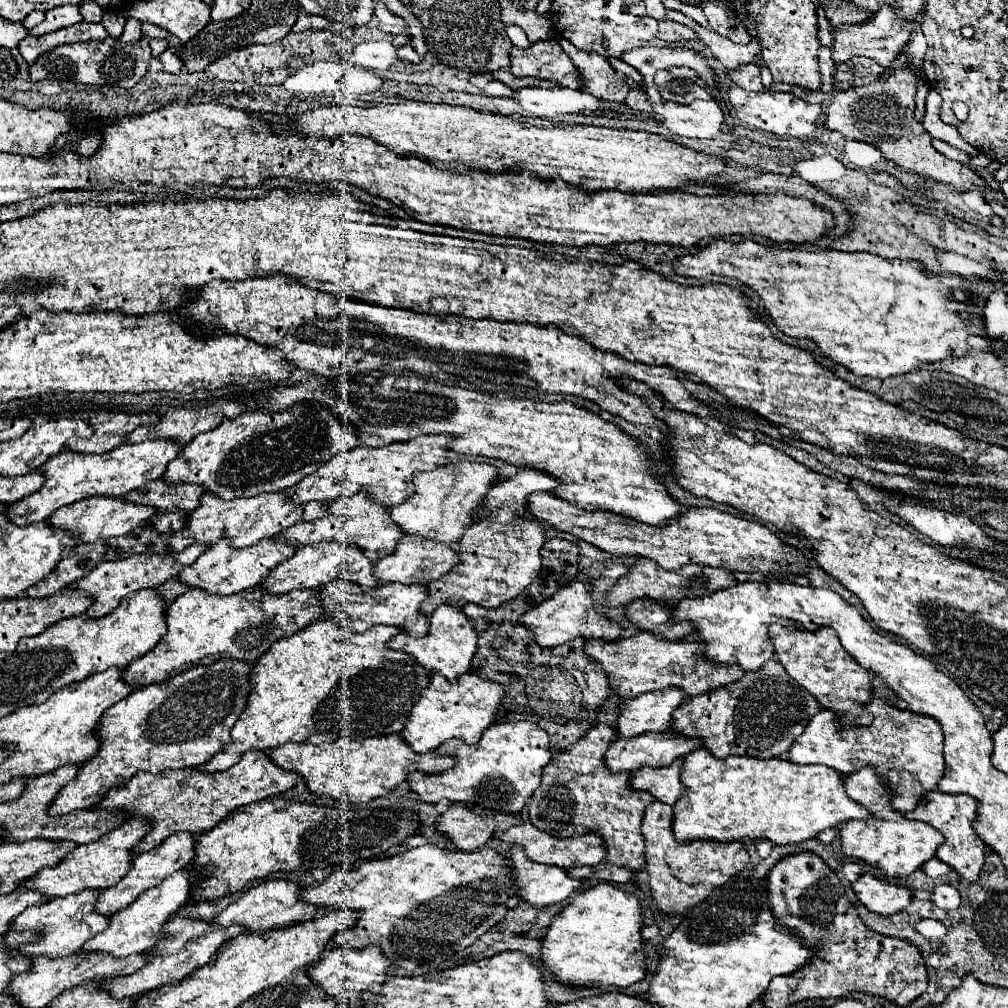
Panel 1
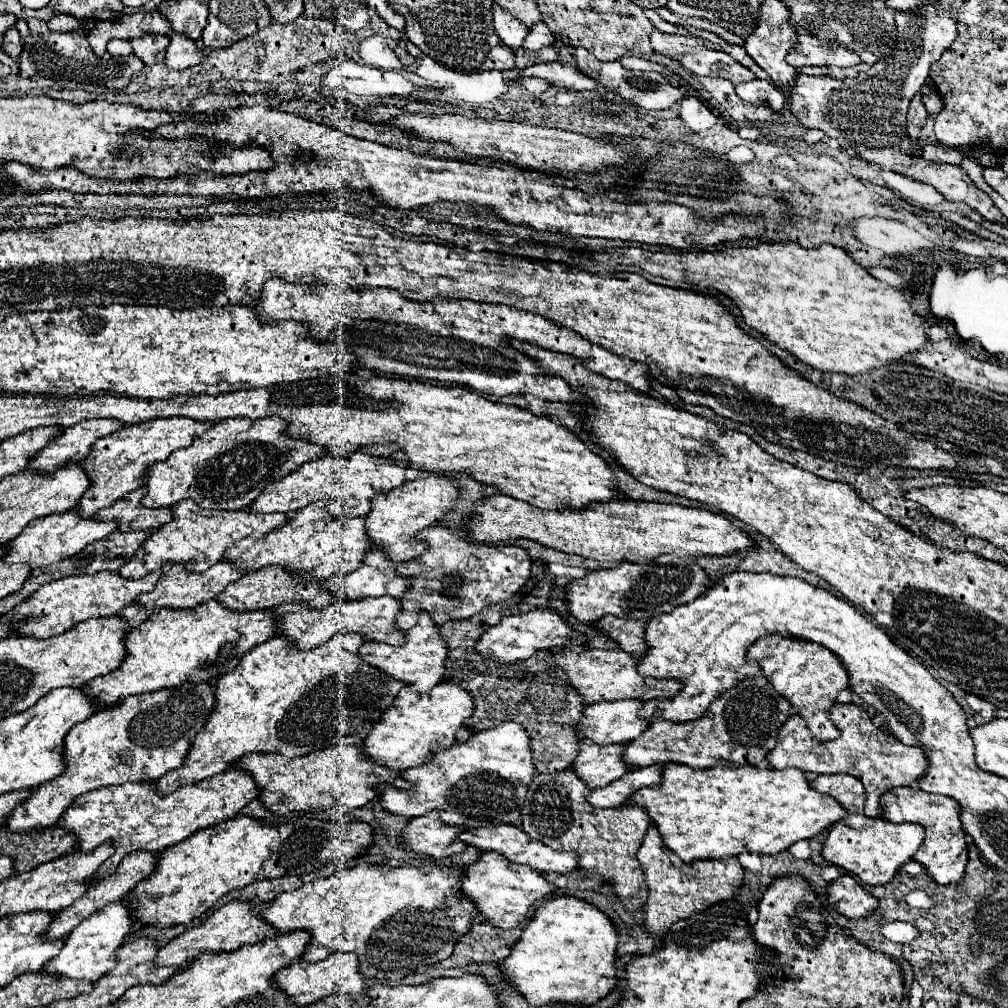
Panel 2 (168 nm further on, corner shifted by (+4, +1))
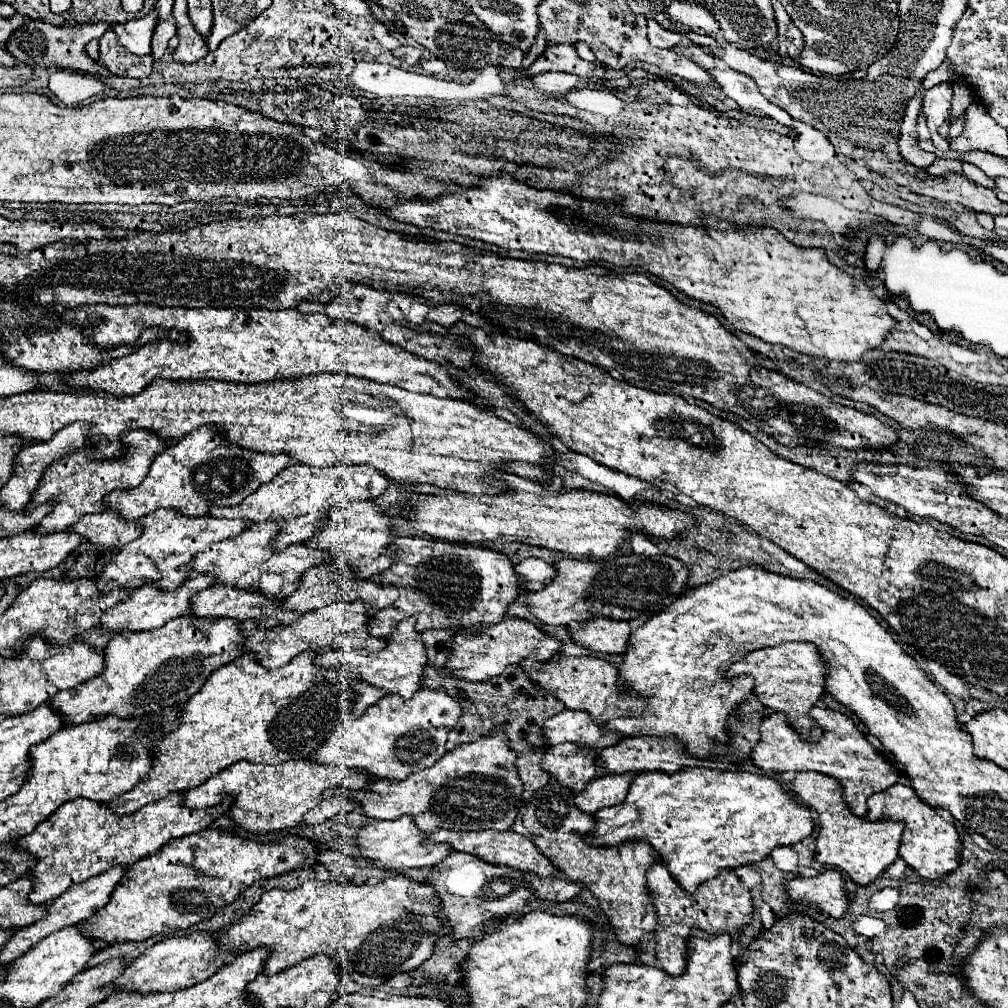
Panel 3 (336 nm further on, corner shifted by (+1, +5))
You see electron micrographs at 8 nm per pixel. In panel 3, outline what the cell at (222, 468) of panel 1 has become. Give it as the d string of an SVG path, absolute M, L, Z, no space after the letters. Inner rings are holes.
M201 426L189 436L159 452L145 476L133 490L115 490L105 496L105 506L123 520L139 520L157 508L171 508L183 516L205 516L211 506L235 506L255 492L259 484L269 482L275 474L291 464L287 454L259 454L229 444L215 428Z

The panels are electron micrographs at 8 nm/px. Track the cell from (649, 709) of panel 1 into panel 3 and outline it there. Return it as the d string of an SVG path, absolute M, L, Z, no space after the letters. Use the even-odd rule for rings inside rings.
M563 710L551 716L543 724L543 736L549 746L571 742L577 748L593 748L603 750L619 742L617 732L607 732L603 726L595 724L587 712L579 710Z

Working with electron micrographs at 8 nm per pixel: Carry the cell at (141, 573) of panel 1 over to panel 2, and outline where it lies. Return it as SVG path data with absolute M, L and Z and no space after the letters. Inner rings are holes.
M161 568L134 582L132 578L124 578L118 572L104 570L96 574L82 574L82 576L68 576L68 578L52 580L40 586L28 600L24 600L24 604L18 604L12 612L12 618L20 622L24 616L28 616L28 622L22 622L18 626L20 636L36 636L36 638L56 636L60 632L74 628L82 620L118 614L124 606L128 606L140 594L151 591L162 574ZM132 582L135 583L133 590Z

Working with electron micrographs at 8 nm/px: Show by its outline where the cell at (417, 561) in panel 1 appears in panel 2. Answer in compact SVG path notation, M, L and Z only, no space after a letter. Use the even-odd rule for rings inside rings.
M372 548L366 558L364 566L352 574L330 576L326 588L338 592L338 600L358 600L366 596L384 596L390 594L394 598L402 598L402 594L410 588L412 578L398 574L398 564L392 564L384 552L376 552ZM346 592L346 596L344 596Z

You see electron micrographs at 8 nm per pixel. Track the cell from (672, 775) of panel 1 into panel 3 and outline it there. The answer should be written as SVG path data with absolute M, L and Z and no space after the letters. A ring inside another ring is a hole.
M609 774L591 780L587 788L575 794L575 804L581 812L595 814L605 806L615 806L625 800L627 788L631 784L633 774Z

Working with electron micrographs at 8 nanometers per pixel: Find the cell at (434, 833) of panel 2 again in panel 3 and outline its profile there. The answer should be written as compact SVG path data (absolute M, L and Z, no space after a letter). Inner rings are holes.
M401 816L391 822L365 824L357 834L357 846L359 846L361 858L373 862L377 868L383 868L383 870L435 866L451 854L451 848L447 848L447 844L429 844L425 840L425 834L411 820L411 816Z

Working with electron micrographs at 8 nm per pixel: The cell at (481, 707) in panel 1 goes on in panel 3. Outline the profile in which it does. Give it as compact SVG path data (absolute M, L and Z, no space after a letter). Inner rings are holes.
M419 688L415 696L403 700L399 696L383 696L359 720L337 724L331 736L311 754L319 764L337 764L359 770L367 776L405 780L411 772L433 766L447 750L447 734L461 716L461 706L441 690Z

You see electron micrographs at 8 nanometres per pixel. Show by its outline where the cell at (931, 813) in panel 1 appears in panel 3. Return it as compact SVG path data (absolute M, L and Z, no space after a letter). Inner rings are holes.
M895 784L895 786L871 796L867 800L867 820L871 820L871 822L893 820L893 822L905 824L901 846L899 846L899 856L921 878L937 880L937 878L945 876L947 872L951 872L959 866L961 840L959 840L955 826L951 822L943 820L943 816L939 816L935 808L921 802L921 798L915 794L913 788L903 786L903 784Z

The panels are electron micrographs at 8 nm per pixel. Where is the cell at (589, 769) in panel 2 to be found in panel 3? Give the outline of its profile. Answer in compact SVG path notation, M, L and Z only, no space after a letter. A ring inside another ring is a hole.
M559 744L547 748L541 760L541 768L549 772L559 784L581 792L585 784L597 776L603 776L603 770L595 766L595 750L579 750L575 744Z

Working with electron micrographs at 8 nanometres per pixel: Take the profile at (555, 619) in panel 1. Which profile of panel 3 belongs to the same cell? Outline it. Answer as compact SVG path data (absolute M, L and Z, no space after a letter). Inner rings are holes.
M509 618L503 620L487 630L483 630L481 634L455 634L453 636L453 644L451 644L451 656L447 658L447 674L459 680L467 680L467 682L485 682L493 676L499 676L509 664L517 664L523 658L533 656L535 652L535 660L537 662L547 662L551 660L561 648L561 642L557 638L551 638L549 634L541 632L535 624L527 622L527 620L519 620L519 618Z

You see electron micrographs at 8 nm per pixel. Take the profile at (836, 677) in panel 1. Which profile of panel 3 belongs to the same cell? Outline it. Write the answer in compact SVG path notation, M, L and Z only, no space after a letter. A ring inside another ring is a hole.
M783 642L779 646L753 650L727 668L727 678L753 676L753 694L759 696L759 702L763 702L763 706L767 708L783 712L791 728L795 728L795 732L799 732L803 740L811 742L819 740L823 734L813 722L813 718L809 720L809 710L825 692L825 674L827 664L821 660L819 652L815 650L815 644L811 642Z

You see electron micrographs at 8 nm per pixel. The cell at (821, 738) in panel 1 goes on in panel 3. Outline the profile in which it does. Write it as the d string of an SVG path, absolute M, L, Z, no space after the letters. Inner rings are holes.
M811 708L809 716L817 720L817 724L823 728L823 736L819 742L803 742L799 734L787 724L785 716L781 712L773 712L771 716L765 716L761 726L761 740L751 750L751 762L767 772L803 772L803 770L815 770L821 774L827 774L843 786L843 800L849 806L849 810L855 816L867 814L867 798L875 792L883 792L889 786L893 786L899 780L899 770L887 762L857 730L853 720L841 712L833 712L827 708Z

